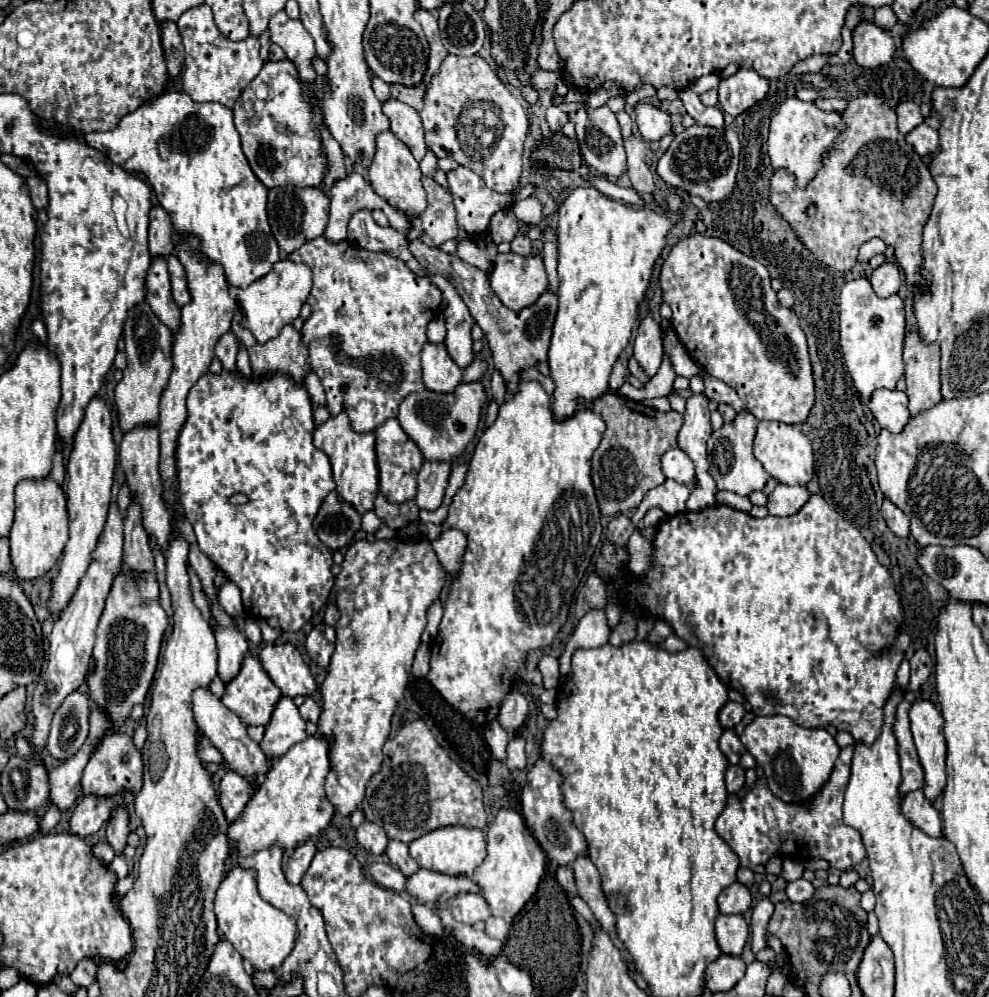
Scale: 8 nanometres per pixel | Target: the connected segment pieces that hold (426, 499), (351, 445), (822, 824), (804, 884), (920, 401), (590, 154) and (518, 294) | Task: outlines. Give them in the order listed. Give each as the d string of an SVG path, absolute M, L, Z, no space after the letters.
M425 461L419 471L419 491L415 503L419 509L437 509L443 501L447 481L451 473L451 461Z
M339 413L329 419L313 433L313 445L321 449L333 467L335 491L339 501L353 505L357 513L365 513L373 509L373 501L379 493L379 469L375 465L375 435L373 433L355 433L349 427L347 413Z
M855 747L841 749L841 755L835 763L835 769L827 785L823 785L823 789L809 805L783 805L783 801L779 801L767 789L763 777L757 779L755 787L747 791L743 799L739 799L737 795L729 795L727 807L719 815L715 829L719 837L737 853L741 867L753 869L755 865L767 863L771 855L779 853L801 861L811 857L821 857L827 859L831 867L845 871L851 865L857 865L867 855L861 833L843 823L843 811L841 811L845 789L849 783L853 753Z
M797 879L793 883L787 883L785 891L787 891L789 901L793 901L793 903L803 903L815 895L815 887L807 879Z
M909 329L905 333L903 361L905 361L909 411L911 417L915 417L915 413L929 409L931 405L943 399L939 379L939 361L941 361L939 343L937 341L927 343L917 329Z
M583 105L583 107L569 113L569 119L575 123L575 133L577 133L581 157L593 169L597 169L601 175L617 179L625 173L625 153L623 153L623 137L621 137L615 113L607 105L591 109L589 113L585 113L585 107L589 107L589 105Z
M497 255L497 263L489 279L493 293L513 311L533 305L539 295L547 291L547 273L539 255Z

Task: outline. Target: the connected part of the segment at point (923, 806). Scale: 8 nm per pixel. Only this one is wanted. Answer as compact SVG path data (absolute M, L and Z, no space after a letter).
M917 789L917 791L911 791L903 797L903 803L901 803L901 813L905 815L905 819L917 827L919 831L927 833L929 837L941 837L941 819L939 819L939 813L935 811L933 803L927 801L923 797L923 791Z

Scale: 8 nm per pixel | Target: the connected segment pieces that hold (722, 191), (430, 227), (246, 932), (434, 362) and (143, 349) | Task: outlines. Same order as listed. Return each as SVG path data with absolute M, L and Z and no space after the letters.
M693 125L683 133L677 133L671 147L663 153L657 165L659 177L689 195L699 195L707 201L723 201L735 187L735 175L739 167L739 137L733 129L715 129Z
M423 177L423 189L427 191L427 209L417 217L411 217L411 227L421 231L421 241L427 247L441 247L441 243L457 237L457 221L453 197L433 177Z
M231 865L227 869L227 875L217 889L215 915L221 937L227 939L243 955L243 959L259 971L279 967L293 949L297 935L295 921L259 897L255 869L241 869L239 865Z
M425 343L421 351L423 383L427 389L437 393L453 393L461 383L461 369L451 361L443 345Z
M143 299L127 313L125 321L125 353L127 367L123 369L123 379L115 389L115 403L119 411L119 425L123 431L131 431L137 425L157 423L161 393L167 387L167 377L171 375L171 345L173 333L157 319L149 303Z

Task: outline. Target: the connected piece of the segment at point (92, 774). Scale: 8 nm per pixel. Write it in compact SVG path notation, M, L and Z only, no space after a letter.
M113 731L111 735L107 735L101 745L97 747L97 751L91 755L85 771L83 771L83 779L81 779L81 791L83 795L93 795L93 797L117 797L117 795L137 795L143 787L143 757L141 757L141 749L135 747L133 737L127 735L125 731Z

